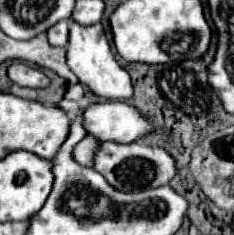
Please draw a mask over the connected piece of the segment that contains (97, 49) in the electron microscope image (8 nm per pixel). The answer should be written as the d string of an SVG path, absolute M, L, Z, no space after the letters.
M69 24L69 44L67 44L67 66L79 78L83 86L87 86L95 96L109 100L131 100L133 98L133 82L125 68L115 60L109 40L103 32L101 24L79 26Z

